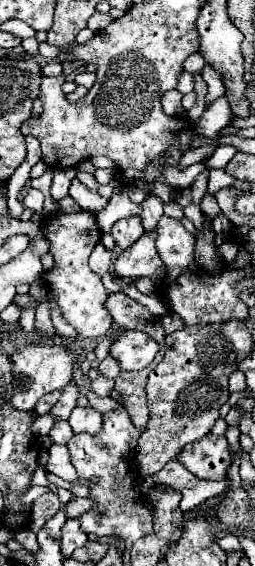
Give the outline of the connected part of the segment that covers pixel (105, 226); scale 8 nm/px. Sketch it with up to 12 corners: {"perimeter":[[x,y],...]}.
{"perimeter":[[117,185],[109,203],[96,215],[100,230],[109,233],[123,217],[139,215],[127,187]]}

